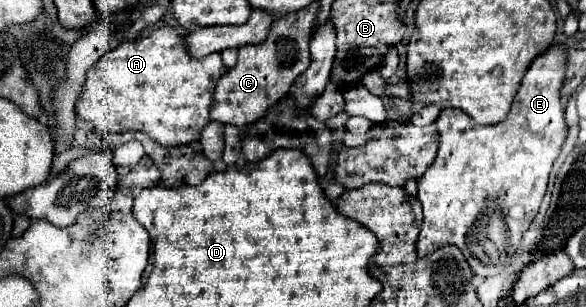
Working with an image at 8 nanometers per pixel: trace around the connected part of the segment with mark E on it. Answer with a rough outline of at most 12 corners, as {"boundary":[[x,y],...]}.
{"boundary":[[568,50],[538,54],[508,118],[446,108],[418,180],[426,256],[510,264],[568,136]]}

